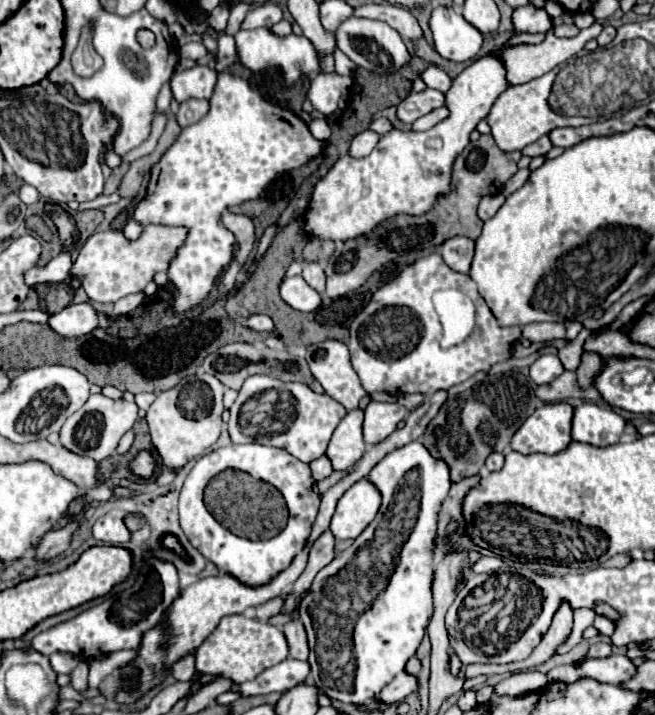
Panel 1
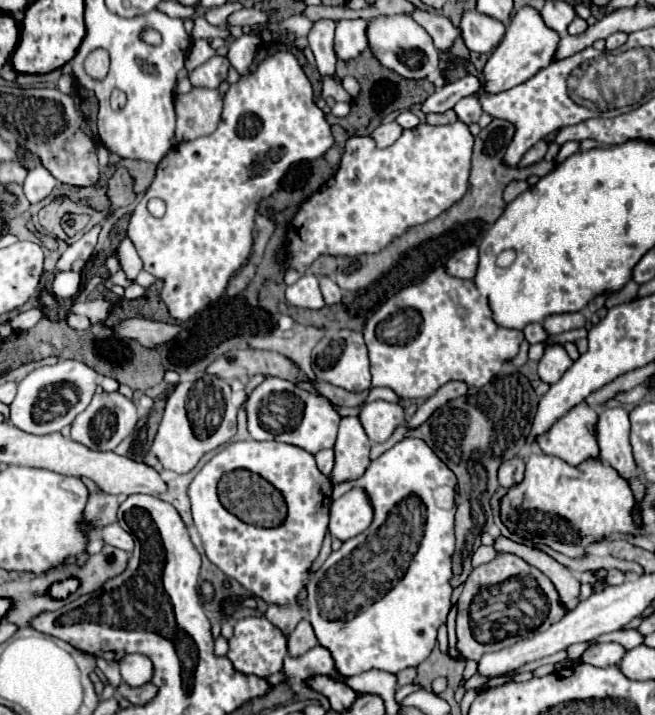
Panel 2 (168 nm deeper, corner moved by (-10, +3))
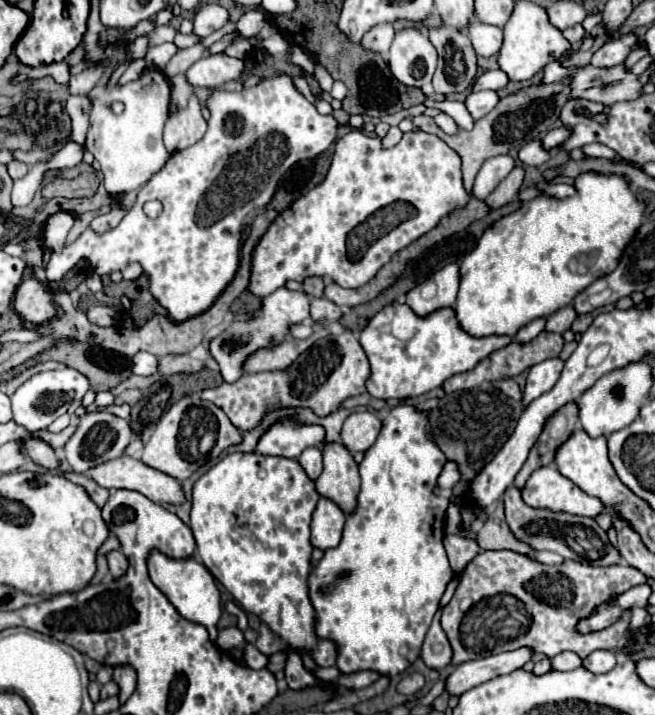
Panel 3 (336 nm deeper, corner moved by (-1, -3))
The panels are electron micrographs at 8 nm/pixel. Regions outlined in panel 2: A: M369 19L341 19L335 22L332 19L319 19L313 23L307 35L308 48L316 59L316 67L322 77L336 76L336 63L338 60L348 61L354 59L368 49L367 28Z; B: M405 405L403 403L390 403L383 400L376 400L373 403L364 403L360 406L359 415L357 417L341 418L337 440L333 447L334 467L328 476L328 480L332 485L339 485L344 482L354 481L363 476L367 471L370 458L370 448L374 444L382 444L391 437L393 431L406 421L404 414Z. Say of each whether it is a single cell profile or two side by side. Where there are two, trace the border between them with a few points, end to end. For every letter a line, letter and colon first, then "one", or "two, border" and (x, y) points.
A: two, border (336, 22), (333, 34), (333, 49), (338, 59)
B: two, border (358, 415), (358, 421), (372, 444)

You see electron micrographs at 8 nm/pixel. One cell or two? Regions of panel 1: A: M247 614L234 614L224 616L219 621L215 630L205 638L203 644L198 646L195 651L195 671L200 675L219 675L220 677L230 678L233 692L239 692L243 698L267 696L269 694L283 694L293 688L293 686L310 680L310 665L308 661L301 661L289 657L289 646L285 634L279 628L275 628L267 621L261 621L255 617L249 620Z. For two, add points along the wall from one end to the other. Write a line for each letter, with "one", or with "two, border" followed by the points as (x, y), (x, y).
A: two, border (288, 657), (267, 667), (251, 679), (233, 684)

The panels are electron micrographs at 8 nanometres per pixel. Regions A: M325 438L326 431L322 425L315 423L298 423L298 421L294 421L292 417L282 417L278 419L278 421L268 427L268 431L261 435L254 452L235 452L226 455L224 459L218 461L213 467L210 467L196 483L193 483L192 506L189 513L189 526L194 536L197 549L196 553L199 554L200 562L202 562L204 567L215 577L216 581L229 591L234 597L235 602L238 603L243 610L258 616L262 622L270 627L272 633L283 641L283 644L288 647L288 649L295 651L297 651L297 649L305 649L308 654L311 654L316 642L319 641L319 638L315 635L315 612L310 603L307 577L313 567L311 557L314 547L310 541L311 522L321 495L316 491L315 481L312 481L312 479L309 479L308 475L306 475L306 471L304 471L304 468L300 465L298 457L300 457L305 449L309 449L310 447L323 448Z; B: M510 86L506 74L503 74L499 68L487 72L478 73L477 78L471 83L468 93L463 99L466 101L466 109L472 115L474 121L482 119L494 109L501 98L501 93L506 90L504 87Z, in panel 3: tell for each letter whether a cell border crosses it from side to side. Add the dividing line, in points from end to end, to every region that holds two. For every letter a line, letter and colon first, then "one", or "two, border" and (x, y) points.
A: two, border (255, 451), (263, 454), (286, 456), (297, 460)
B: two, border (499, 92), (493, 89), (484, 89), (468, 93)

